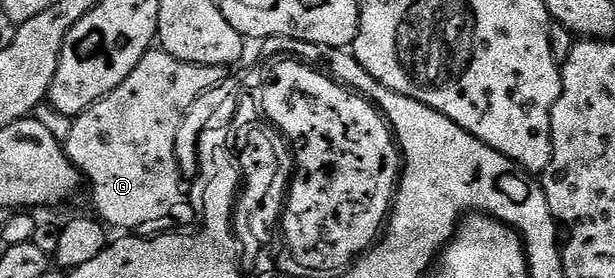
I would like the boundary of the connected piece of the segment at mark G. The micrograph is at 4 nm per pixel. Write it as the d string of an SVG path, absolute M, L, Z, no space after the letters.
M153 49L146 52L142 61L138 61L134 73L130 73L130 77L126 77L118 89L72 119L70 137L63 140L64 149L68 152L68 160L80 171L87 186L88 183L92 186L92 207L97 211L93 212L109 228L121 227L124 230L121 232L136 237L151 237L193 226L192 207L180 188L182 178L175 157L178 129L195 99L226 81L229 76L229 68L222 65L194 65L178 61L178 57L163 49Z

